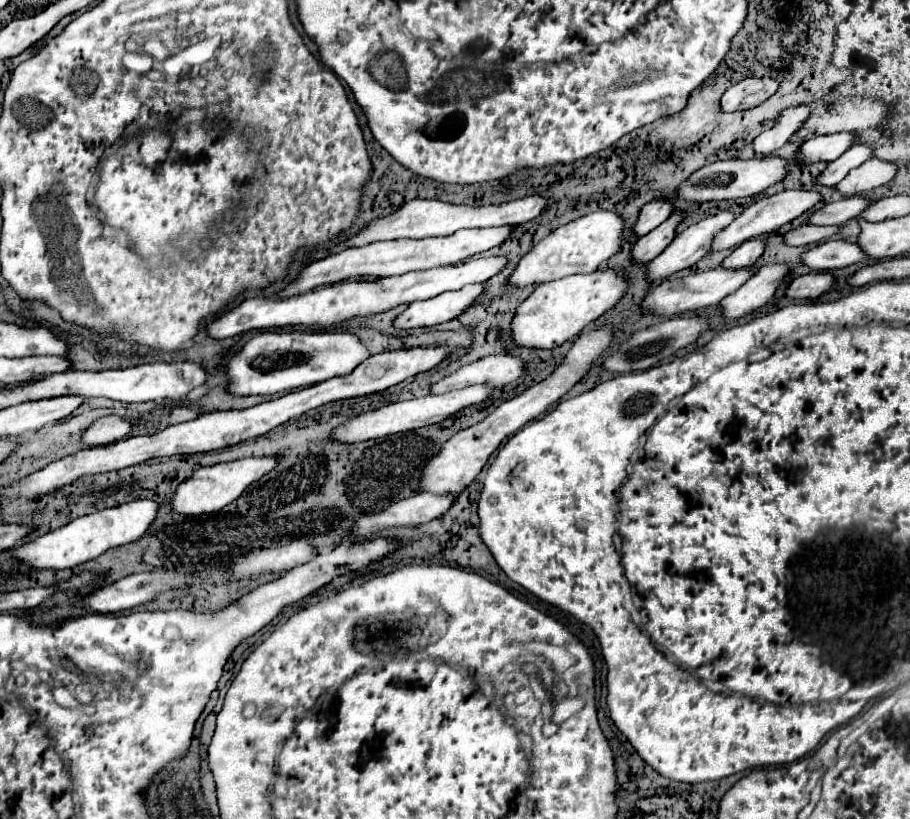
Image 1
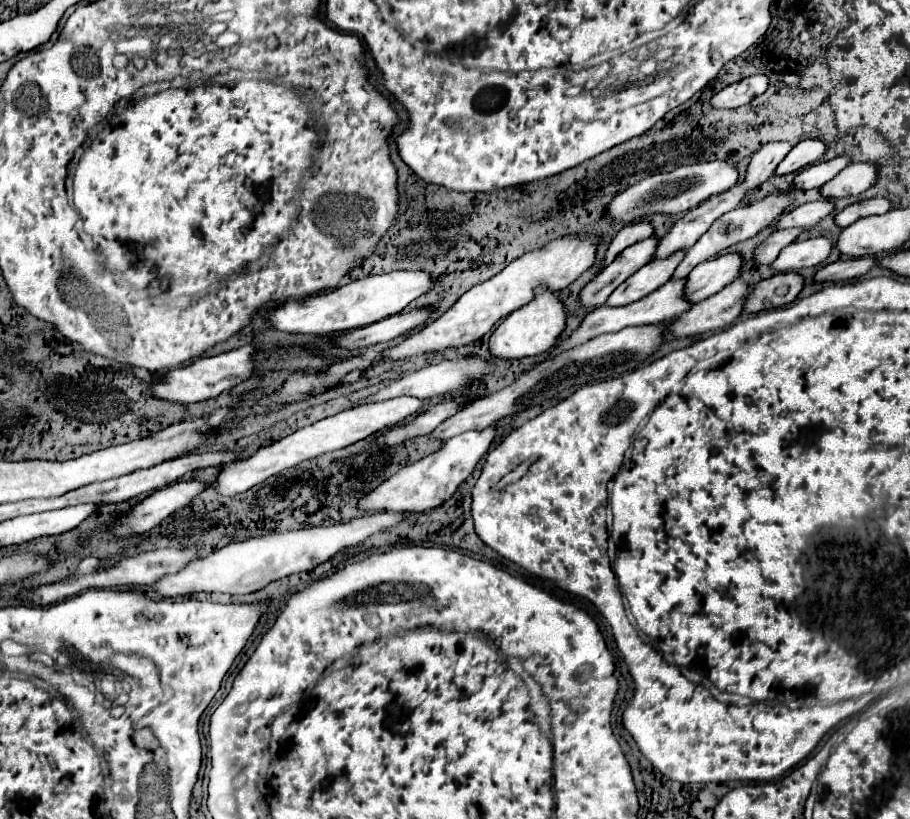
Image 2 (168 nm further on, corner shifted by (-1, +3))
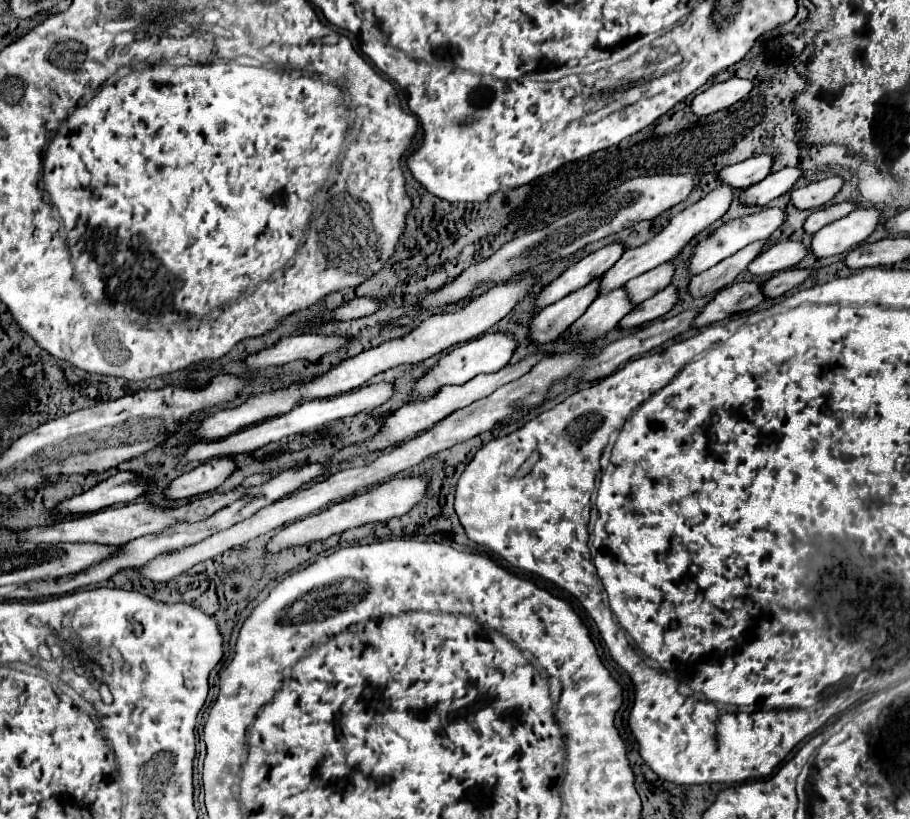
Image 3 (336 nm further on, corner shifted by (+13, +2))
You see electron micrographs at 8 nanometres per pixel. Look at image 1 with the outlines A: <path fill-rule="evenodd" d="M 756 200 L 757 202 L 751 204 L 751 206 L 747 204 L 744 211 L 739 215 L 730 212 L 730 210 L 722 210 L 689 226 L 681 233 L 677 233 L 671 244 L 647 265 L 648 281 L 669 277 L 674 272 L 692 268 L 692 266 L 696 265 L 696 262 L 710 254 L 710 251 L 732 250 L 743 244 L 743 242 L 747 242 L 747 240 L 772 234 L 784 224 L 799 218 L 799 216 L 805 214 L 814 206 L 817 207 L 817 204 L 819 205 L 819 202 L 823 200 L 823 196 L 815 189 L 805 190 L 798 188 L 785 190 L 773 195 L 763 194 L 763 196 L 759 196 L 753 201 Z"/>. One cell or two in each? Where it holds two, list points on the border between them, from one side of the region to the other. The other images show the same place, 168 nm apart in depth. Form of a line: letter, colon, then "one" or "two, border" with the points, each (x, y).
A: two, border (736, 215), (714, 237), (710, 247), (711, 250)

